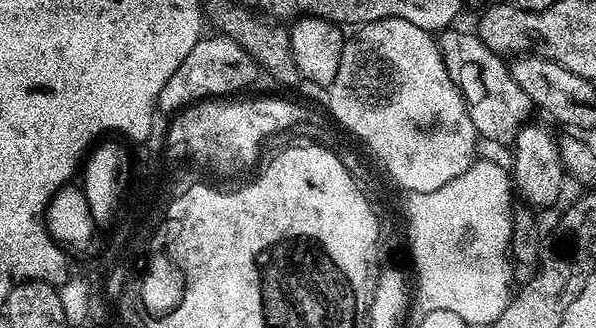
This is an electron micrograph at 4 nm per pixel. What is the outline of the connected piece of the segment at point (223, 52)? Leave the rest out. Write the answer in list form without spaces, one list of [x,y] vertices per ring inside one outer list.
[[[207,34],[197,42],[197,46],[193,46],[193,50],[189,50],[185,62],[173,70],[169,82],[165,82],[165,87],[161,89],[157,108],[160,113],[175,114],[190,104],[210,101],[216,97],[227,98],[242,93],[242,88],[249,87],[258,76],[261,76],[258,62],[239,45],[235,37]]]

